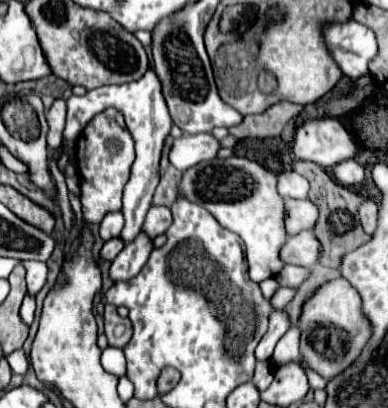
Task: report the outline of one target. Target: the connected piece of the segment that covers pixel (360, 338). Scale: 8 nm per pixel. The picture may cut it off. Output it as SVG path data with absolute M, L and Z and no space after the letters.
M338 277L316 287L314 293L304 301L298 319L300 329L300 353L304 361L320 373L324 379L332 379L342 373L350 361L358 357L366 341L370 339L370 323L362 317L362 301L354 287Z

